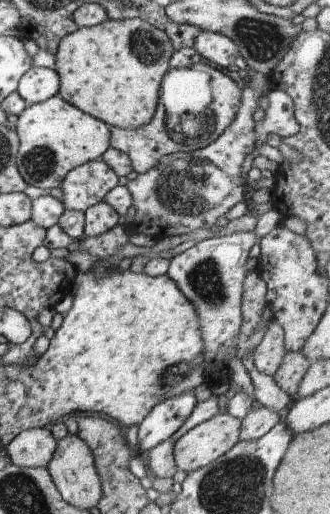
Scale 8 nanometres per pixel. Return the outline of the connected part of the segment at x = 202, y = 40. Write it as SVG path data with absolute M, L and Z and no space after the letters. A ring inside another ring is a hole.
M204 30L198 34L193 46L210 63L224 67L232 65L232 63L241 63L238 46L221 33Z

